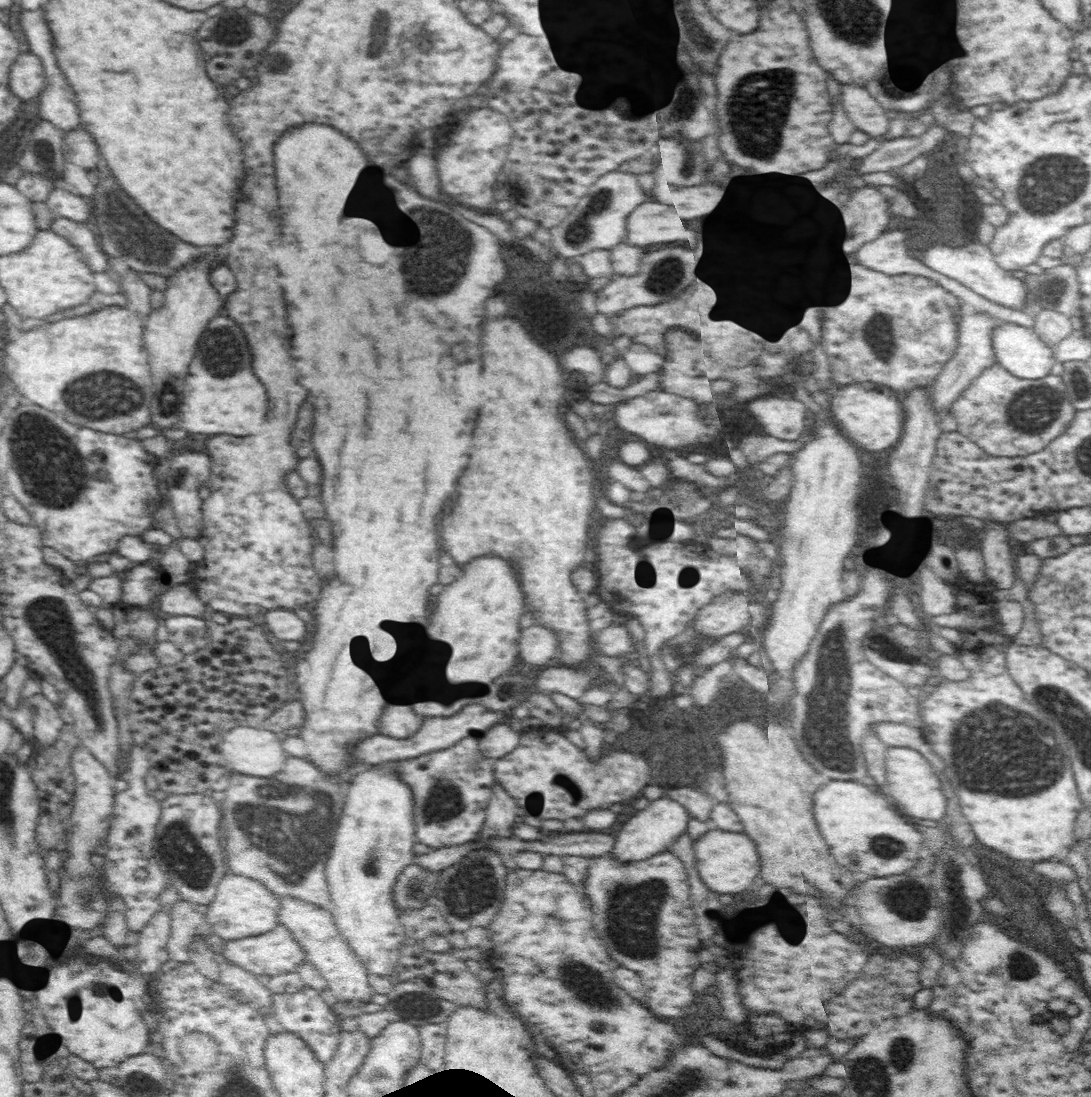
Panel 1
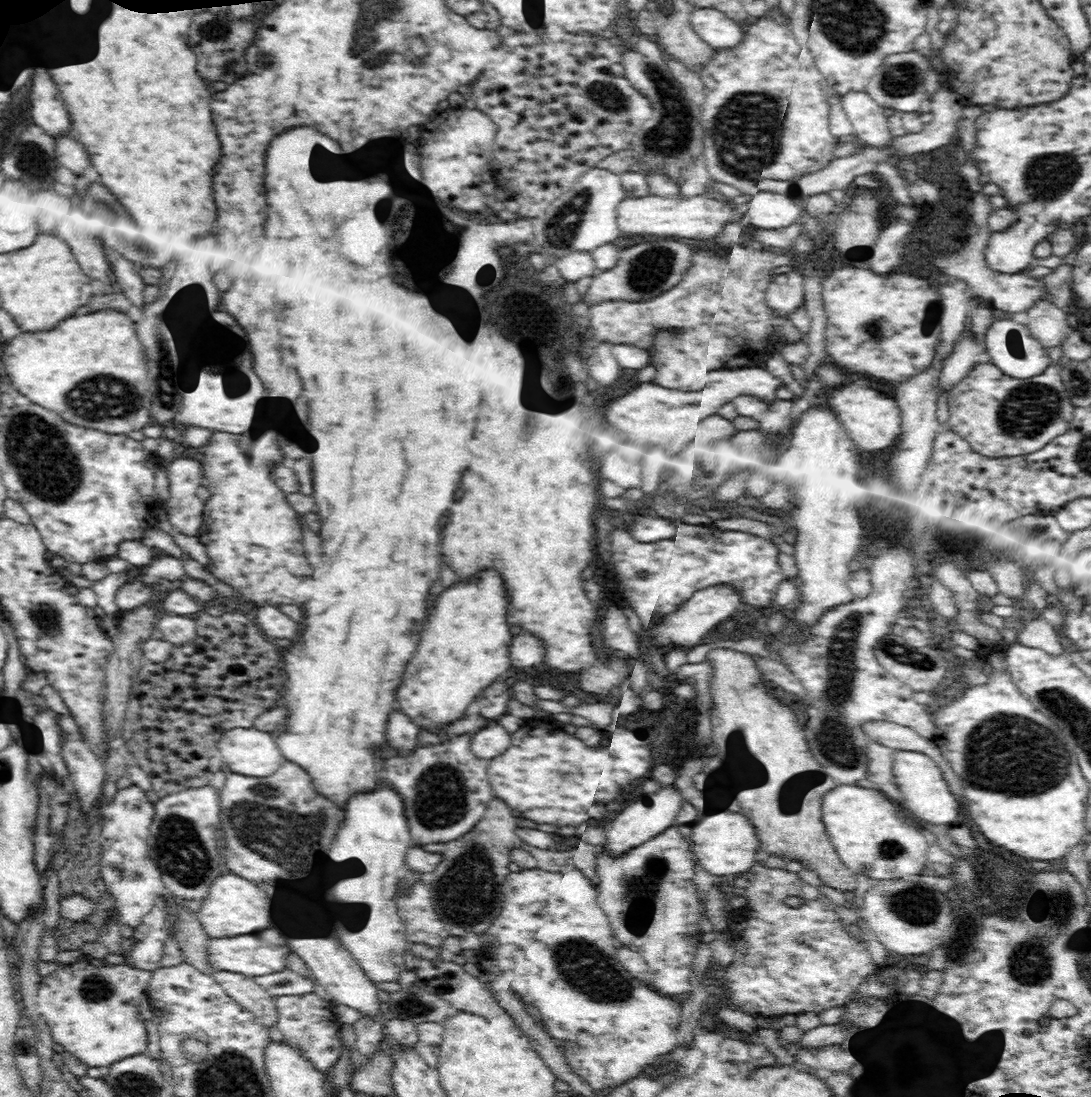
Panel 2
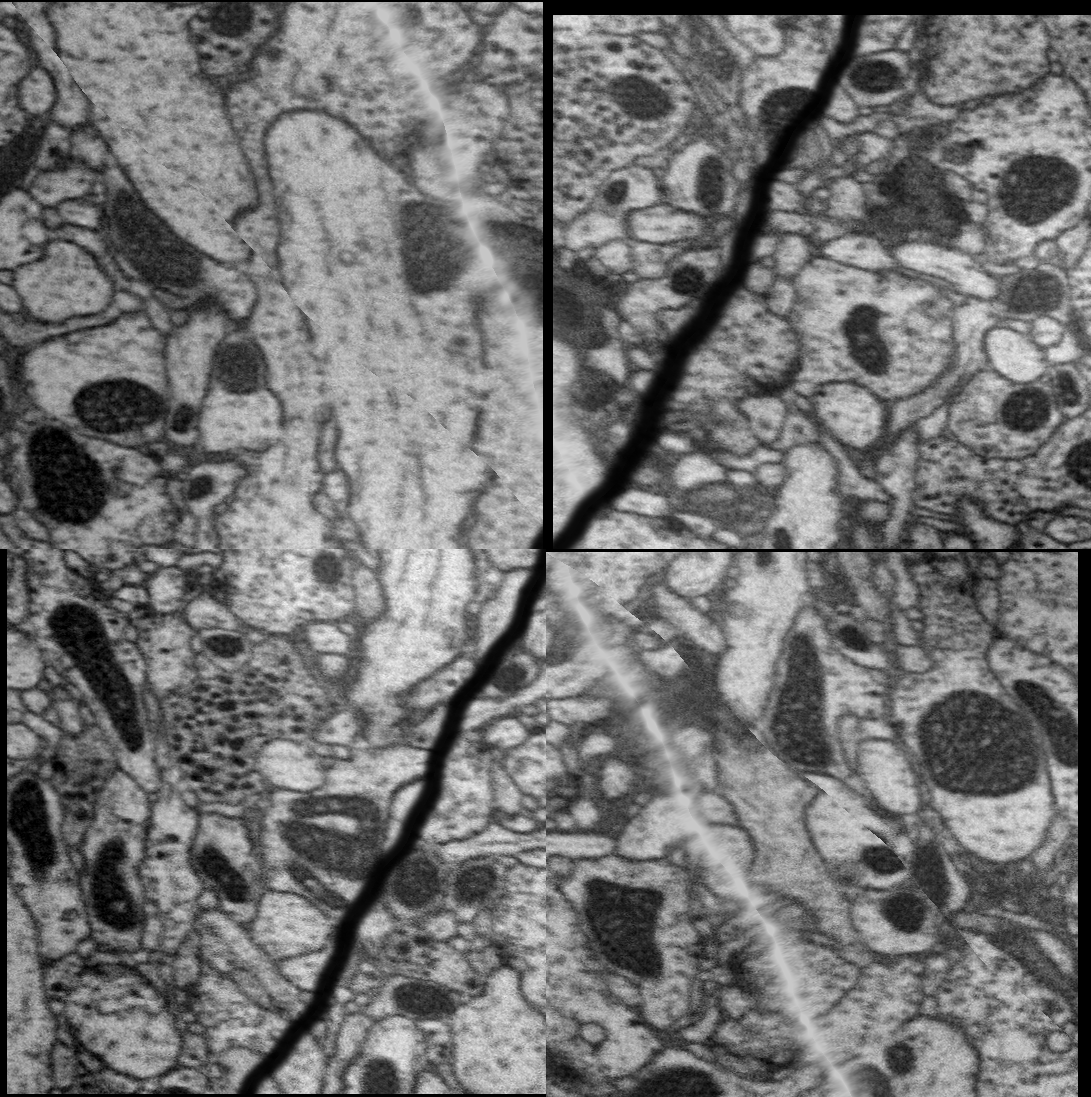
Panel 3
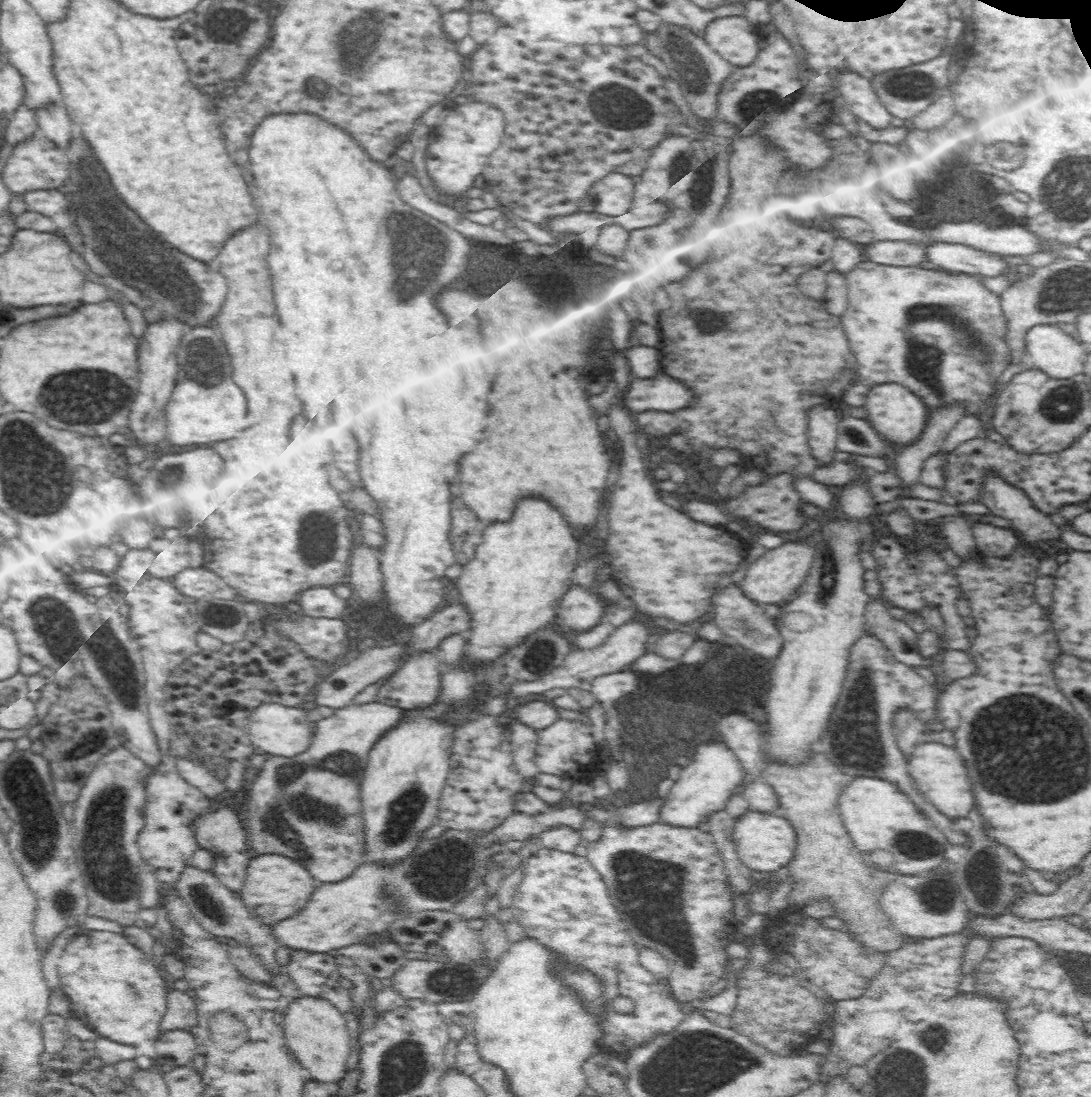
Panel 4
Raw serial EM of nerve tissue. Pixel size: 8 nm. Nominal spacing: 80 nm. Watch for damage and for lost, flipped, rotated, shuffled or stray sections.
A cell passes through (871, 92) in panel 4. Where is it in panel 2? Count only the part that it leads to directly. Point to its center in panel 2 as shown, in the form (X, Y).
(868, 117)

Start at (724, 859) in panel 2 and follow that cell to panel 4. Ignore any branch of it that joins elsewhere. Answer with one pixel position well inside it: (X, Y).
(765, 841)

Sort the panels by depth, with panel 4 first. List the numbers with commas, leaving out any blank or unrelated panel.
4, 3, 1, 2

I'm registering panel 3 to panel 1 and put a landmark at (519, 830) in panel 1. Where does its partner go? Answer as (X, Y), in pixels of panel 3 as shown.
(520, 824)

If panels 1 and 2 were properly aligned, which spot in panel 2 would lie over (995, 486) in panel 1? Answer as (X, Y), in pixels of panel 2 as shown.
(994, 486)

